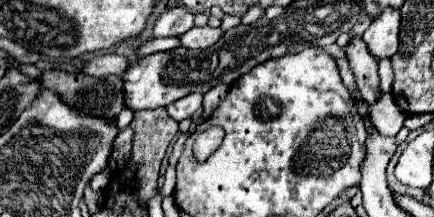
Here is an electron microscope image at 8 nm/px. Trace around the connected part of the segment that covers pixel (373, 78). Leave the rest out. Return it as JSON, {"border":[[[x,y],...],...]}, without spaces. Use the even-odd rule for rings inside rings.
{"border":[[[351,38],[347,44],[347,58],[357,82],[357,88],[367,104],[375,104],[381,96],[377,60],[367,52],[361,38]]]}

